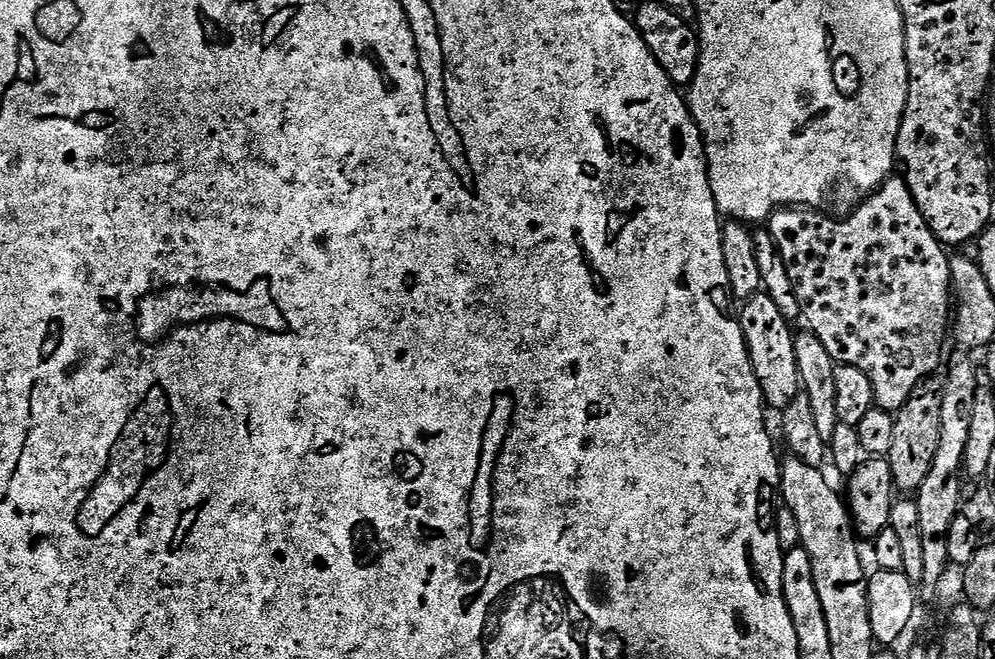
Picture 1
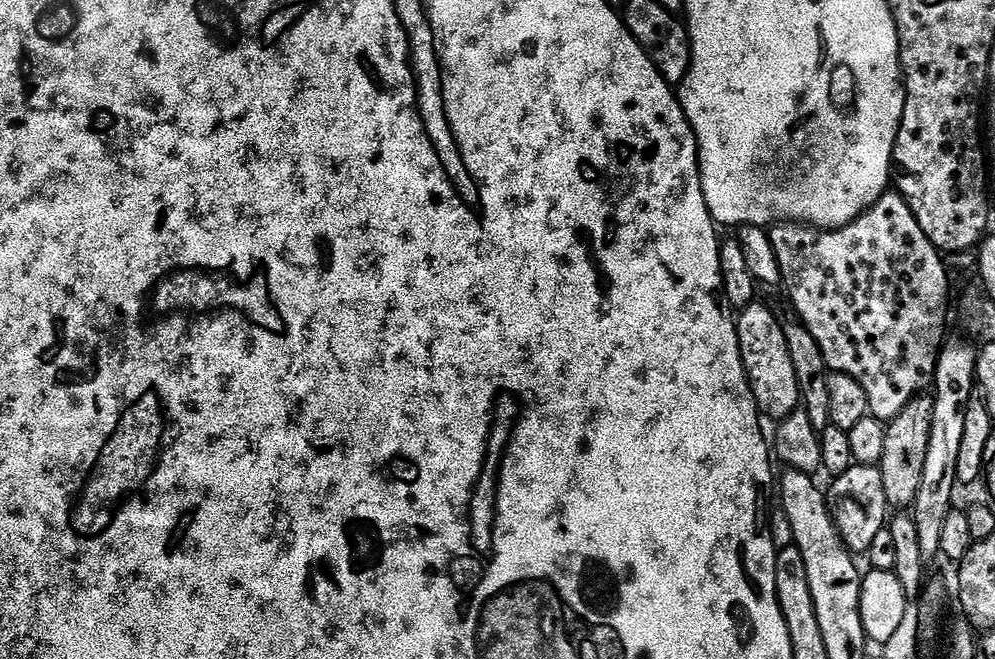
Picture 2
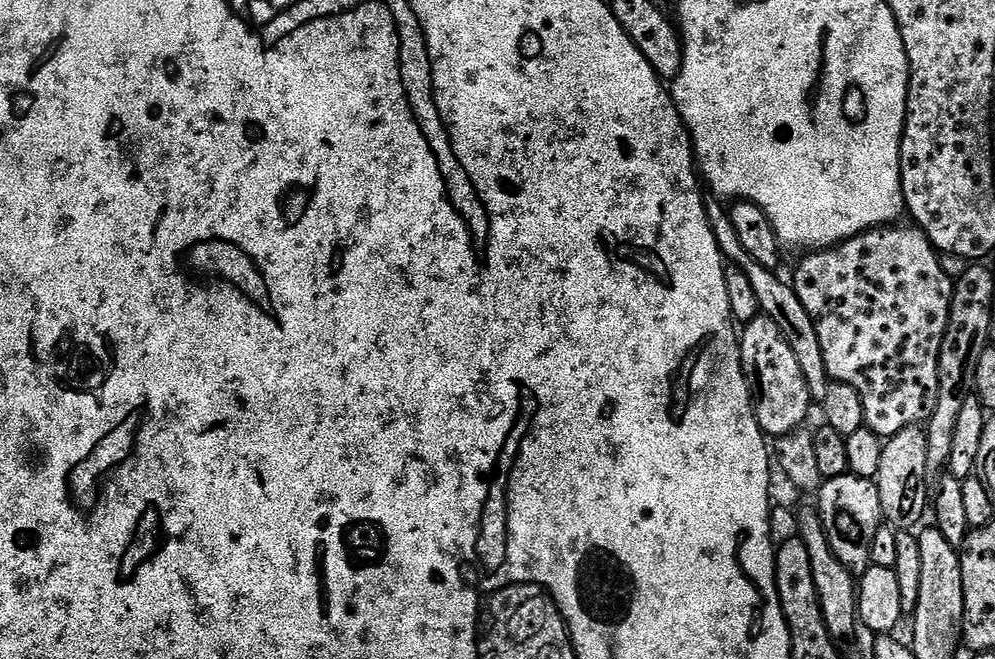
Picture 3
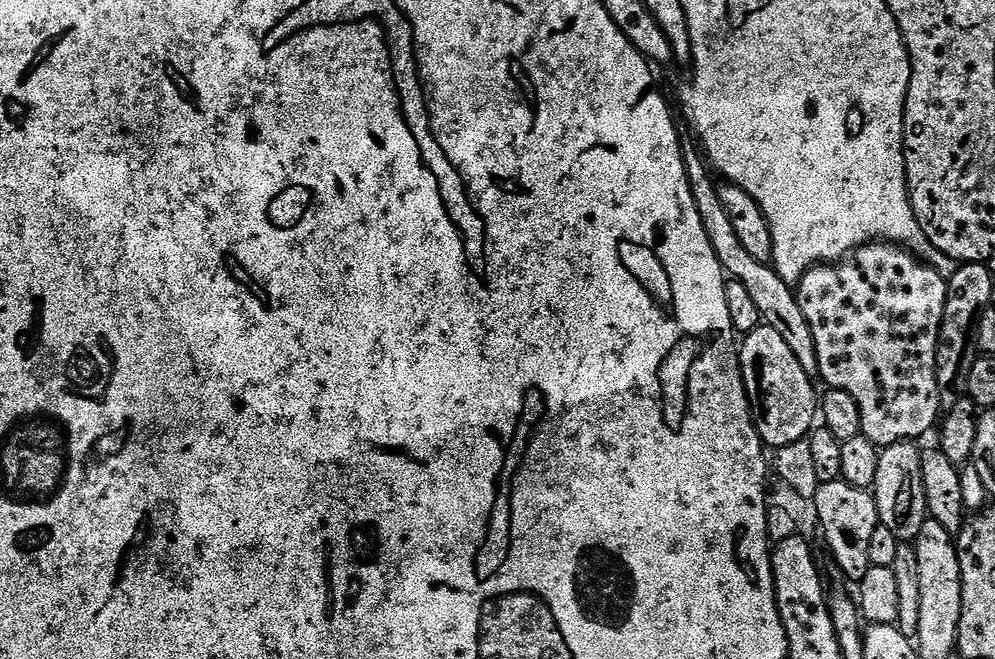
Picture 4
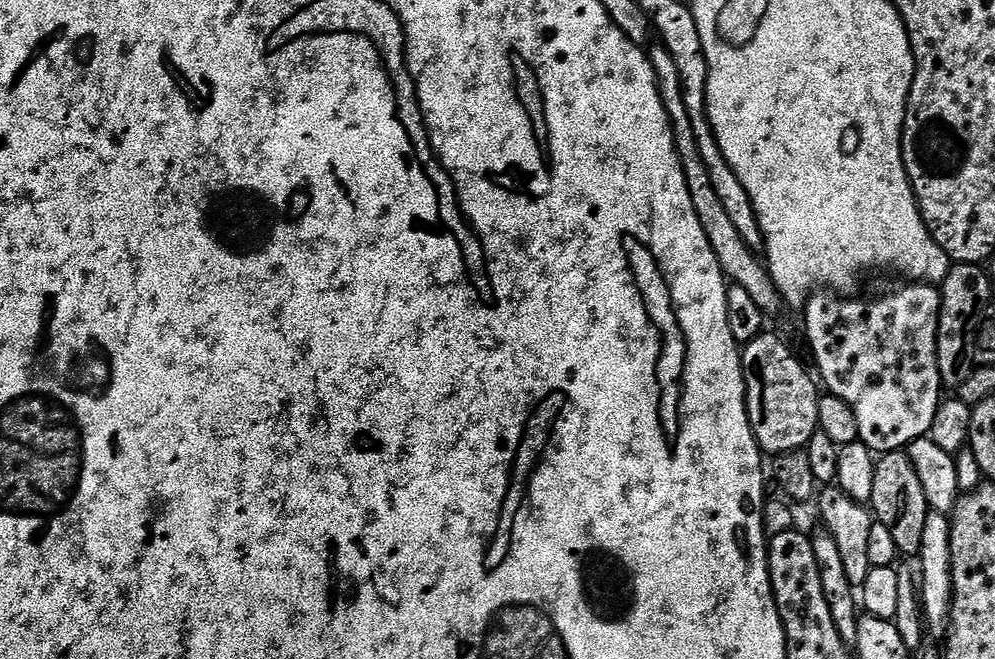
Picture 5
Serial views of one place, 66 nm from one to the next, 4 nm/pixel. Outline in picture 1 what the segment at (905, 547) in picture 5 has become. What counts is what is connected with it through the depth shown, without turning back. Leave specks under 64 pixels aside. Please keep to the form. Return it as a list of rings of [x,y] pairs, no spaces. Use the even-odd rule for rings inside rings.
[[[925,382],[916,387],[912,396],[895,413],[894,442],[886,457],[893,474],[895,487],[904,494],[915,494],[920,491],[922,482],[930,474],[934,454],[940,441],[940,423],[942,422],[942,388],[939,383]]]

